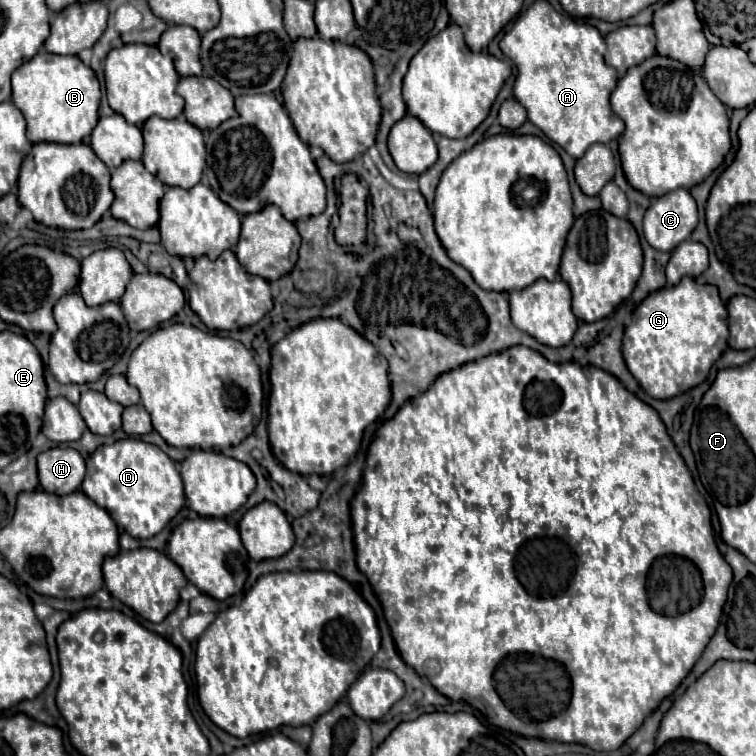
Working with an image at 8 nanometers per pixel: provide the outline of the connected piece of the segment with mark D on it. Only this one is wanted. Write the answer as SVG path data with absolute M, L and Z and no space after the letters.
M122 439L112 445L102 445L94 455L90 455L86 459L86 477L82 481L82 491L96 505L106 509L122 531L136 539L150 539L158 535L168 525L168 521L184 507L184 485L176 463L156 445L144 443L140 439Z

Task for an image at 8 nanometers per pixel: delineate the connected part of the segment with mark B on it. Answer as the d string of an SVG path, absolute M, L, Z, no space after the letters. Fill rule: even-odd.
M40 51L12 75L12 103L22 111L28 123L28 139L32 143L82 143L98 121L100 83L94 71L78 57L62 57Z

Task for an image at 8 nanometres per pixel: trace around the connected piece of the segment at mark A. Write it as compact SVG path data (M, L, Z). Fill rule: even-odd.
M536 1L514 21L512 29L500 41L500 49L518 67L514 97L528 111L528 119L568 155L578 159L590 145L610 143L622 135L624 121L610 109L610 93L616 87L618 73L604 63L606 43L596 27L558 13L548 1Z

